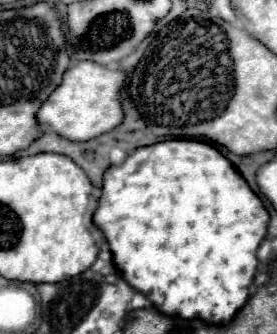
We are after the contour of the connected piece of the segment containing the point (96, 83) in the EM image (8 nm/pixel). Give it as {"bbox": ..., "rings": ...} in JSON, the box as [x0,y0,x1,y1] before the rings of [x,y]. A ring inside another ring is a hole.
{"bbox":[37,60,125,142],"rings":[[[89,60],[77,62],[69,66],[69,72],[65,72],[61,84],[53,90],[49,100],[41,104],[37,112],[37,122],[43,128],[57,132],[65,140],[73,140],[73,142],[93,140],[121,124],[123,112],[121,112],[119,90],[123,88],[123,82],[125,82],[125,74],[121,70],[109,70]]]}

